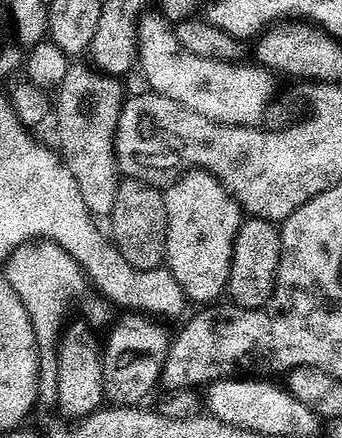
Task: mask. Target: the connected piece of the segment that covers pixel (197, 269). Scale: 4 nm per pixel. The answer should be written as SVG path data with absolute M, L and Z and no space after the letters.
M197 171L186 174L165 189L166 227L164 229L164 264L181 286L187 301L210 304L227 295L234 243L244 223L244 213L230 190L212 175Z

